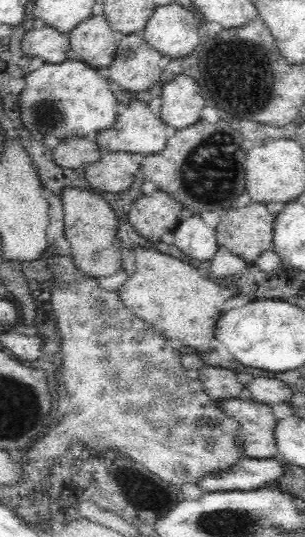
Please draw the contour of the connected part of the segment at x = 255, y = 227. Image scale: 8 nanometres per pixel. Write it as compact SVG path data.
M250 203L247 206L234 206L219 216L217 227L218 246L227 249L233 255L241 257L249 266L263 252L274 250L274 221L276 217L267 210L263 203Z

